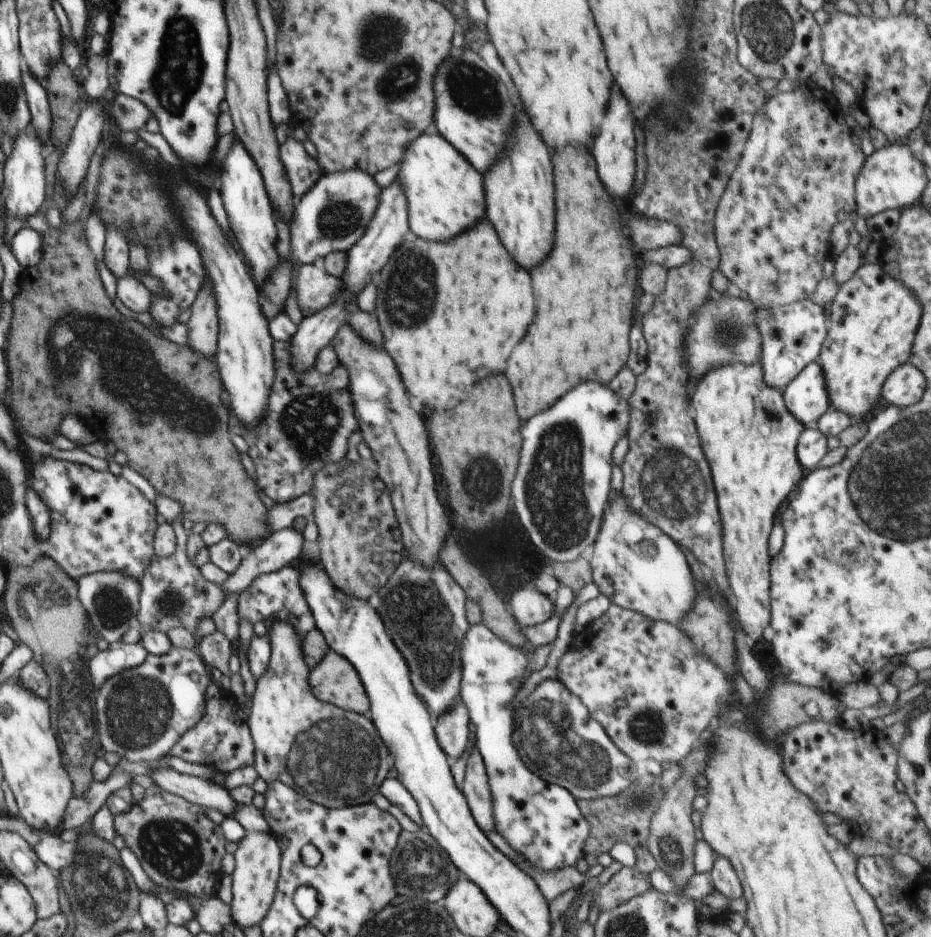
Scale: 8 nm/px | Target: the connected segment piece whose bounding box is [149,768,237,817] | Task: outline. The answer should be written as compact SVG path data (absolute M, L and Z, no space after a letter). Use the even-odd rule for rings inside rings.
M160 769L149 774L162 790L181 796L205 809L218 810L226 817L232 816L237 802L229 795L229 790L214 781L185 775L174 769Z

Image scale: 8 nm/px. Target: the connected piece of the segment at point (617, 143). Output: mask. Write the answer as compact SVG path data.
M614 86L612 88L612 98L610 98L610 104L608 104L608 116L604 118L604 124L600 126L600 132L598 132L598 136L594 140L594 148L592 148L600 182L604 184L606 192L612 198L622 198L622 196L632 192L634 172L636 172L634 148L636 148L636 140L634 140L632 110L628 106L628 100L620 92L620 88Z

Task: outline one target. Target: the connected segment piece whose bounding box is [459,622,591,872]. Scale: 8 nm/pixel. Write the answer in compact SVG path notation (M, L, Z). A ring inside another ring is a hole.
M483 622L471 625L462 639L461 646L461 689L459 698L468 707L470 720L476 726L476 748L480 750L489 778L491 795L493 796L493 815L496 832L504 836L514 850L518 850L523 858L530 860L538 870L550 872L575 866L577 860L584 855L583 846L591 832L591 828L577 805L578 800L563 786L544 782L522 762L518 750L512 746L511 702L516 691L527 681L522 682L526 666L532 658L532 652L519 649L503 639L498 638Z

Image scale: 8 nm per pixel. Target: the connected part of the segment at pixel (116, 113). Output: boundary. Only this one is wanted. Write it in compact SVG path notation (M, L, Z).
M118 93L114 98L111 115L122 131L139 131L152 116L151 110L141 100L124 93Z

